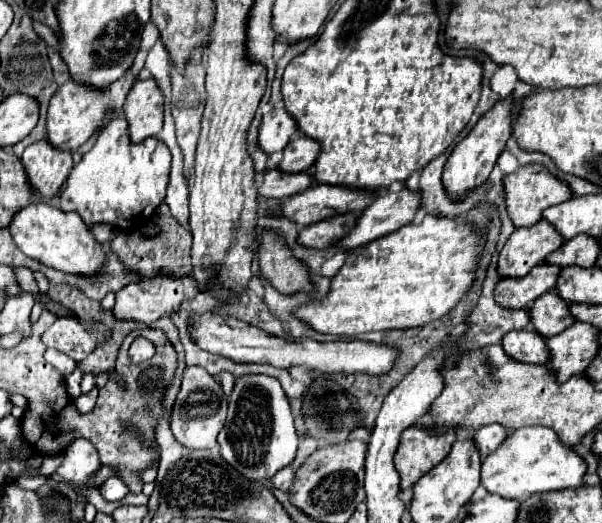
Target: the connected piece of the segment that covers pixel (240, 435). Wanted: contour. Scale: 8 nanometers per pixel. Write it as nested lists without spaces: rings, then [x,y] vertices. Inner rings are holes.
[[[243,374],[235,380],[227,420],[219,434],[219,446],[225,462],[245,478],[257,482],[273,478],[281,468],[295,460],[297,430],[289,400],[277,378],[265,374]]]

